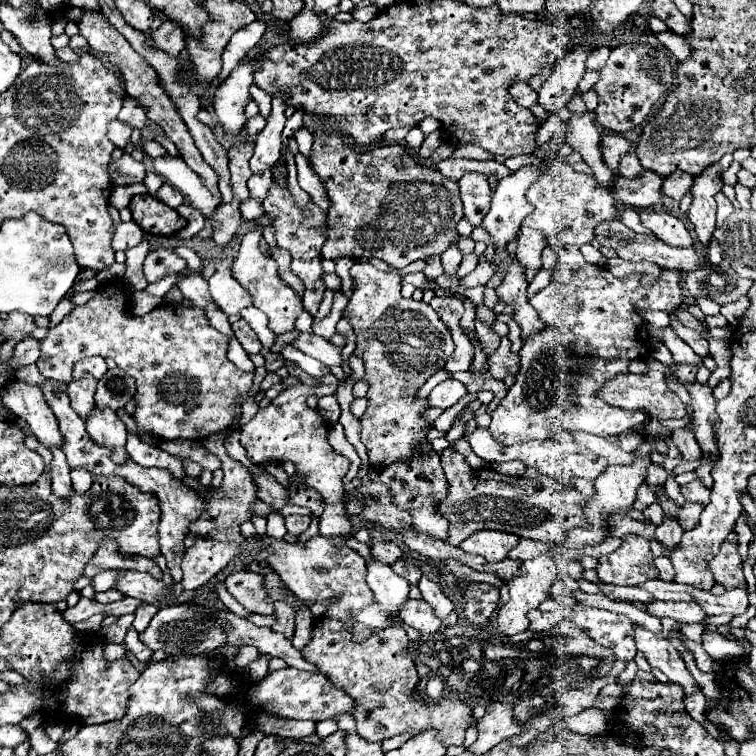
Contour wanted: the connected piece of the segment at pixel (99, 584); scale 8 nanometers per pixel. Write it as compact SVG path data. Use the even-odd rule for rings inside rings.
M109 569L101 572L92 579L91 585L96 592L104 592L105 590L112 589L119 576L123 575L125 570L122 569Z

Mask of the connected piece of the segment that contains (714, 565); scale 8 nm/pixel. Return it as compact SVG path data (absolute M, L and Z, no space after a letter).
M729 534L720 547L717 555L709 561L709 570L715 574L717 584L725 590L747 588L743 576L743 560L739 556L737 534Z

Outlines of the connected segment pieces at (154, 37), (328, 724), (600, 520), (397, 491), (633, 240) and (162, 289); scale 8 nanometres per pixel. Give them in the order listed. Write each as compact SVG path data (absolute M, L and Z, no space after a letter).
M165 20L155 32L149 34L147 46L151 48L157 48L157 50L163 50L167 56L175 58L183 52L185 48L185 32L181 30L181 26L173 20Z
M323 720L323 722L317 722L317 724L315 724L315 734L317 734L319 738L325 738L325 736L333 734L335 730L338 730L335 720Z
M656 437L654 442L647 442L647 440L643 440L639 446L637 446L637 450L633 452L635 454L635 460L633 460L633 464L629 464L629 466L609 466L607 470L605 470L605 474L601 474L597 480L595 480L595 496L593 496L593 500L587 504L587 508L585 508L585 514L587 514L587 518L589 518L589 522L591 522L591 528L589 530L579 530L579 528L575 528L571 534L569 534L569 538L567 538L567 542L563 544L563 546L567 546L567 548L585 548L585 546L593 546L593 544L601 544L603 540L605 540L605 536L607 536L607 526L605 526L605 514L609 514L609 512L625 512L629 506L633 506L633 502L635 502L635 496L637 496L637 488L643 484L643 480L645 480L645 474L647 474L647 468L649 468L649 464L651 464L651 454L661 454L661 456L668 457L669 446L666 442L664 442L661 438Z
M423 442L421 450L417 452L417 456L409 462L399 462L393 464L391 468L381 470L381 482L389 488L391 496L393 496L393 504L397 504L397 508L407 510L413 518L413 526L419 532L429 534L435 540L445 540L445 536L449 536L449 520L445 520L445 516L437 514L437 504L441 500L445 500L447 496L447 478L443 474L441 462L439 462L439 454L433 452L431 444Z
M607 220L605 224L599 224L595 228L595 240L605 248L613 248L615 254L623 258L625 262L651 262L659 268L681 268L685 272L695 270L695 268L705 268L705 260L695 252L695 248L673 248L657 240L655 236L633 232L621 220Z
M181 270L181 272L177 272L177 274L169 274L169 276L161 278L159 282L149 284L149 286L147 286L147 292L153 294L153 296L157 296L157 298L163 298L163 296L177 284L177 280L179 280L183 274L187 274L187 270Z

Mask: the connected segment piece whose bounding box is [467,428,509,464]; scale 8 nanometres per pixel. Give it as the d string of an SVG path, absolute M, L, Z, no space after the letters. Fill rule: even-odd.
M477 428L473 434L467 436L473 452L483 458L485 462L507 462L509 460L509 448L505 446L499 446L497 442L493 442L491 438L491 432L487 428ZM497 450L497 452L495 452Z

